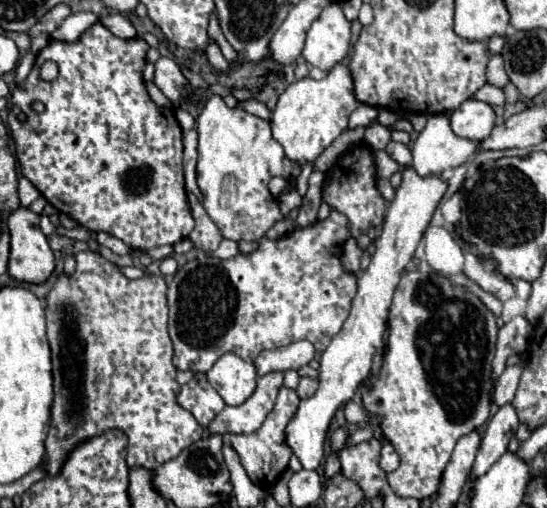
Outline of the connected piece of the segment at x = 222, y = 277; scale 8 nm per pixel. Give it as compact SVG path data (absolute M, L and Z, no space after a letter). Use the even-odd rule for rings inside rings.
M332 210L324 222L298 228L278 240L262 238L258 250L248 256L238 254L230 260L220 260L200 254L186 262L174 274L166 294L170 308L168 330L174 342L174 366L178 370L208 372L226 352L234 352L246 362L254 362L262 350L282 348L298 340L310 340L316 352L324 352L332 336L340 332L344 318L348 318L350 302L356 294L356 276L344 272L340 264L342 246L348 236L348 220Z

